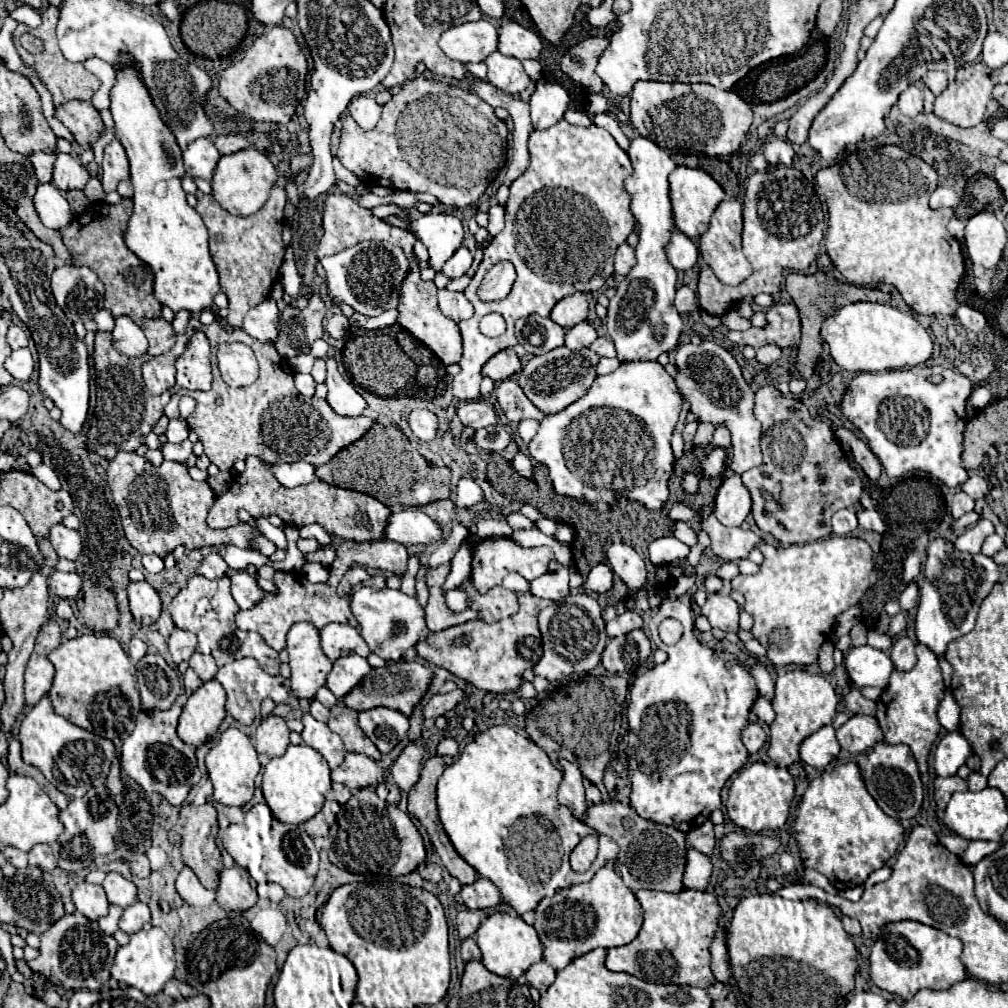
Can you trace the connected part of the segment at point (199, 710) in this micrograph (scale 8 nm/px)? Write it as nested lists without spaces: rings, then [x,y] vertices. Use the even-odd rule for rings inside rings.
[[[213,679],[203,683],[185,703],[177,735],[193,747],[211,739],[225,719],[225,689]]]

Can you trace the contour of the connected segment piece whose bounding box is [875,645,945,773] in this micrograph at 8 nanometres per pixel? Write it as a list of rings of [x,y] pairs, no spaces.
[[[917,645],[917,665],[907,671],[893,671],[891,679],[889,679],[889,687],[881,693],[879,701],[877,701],[877,721],[883,729],[885,735],[885,743],[907,743],[921,773],[927,773],[927,759],[931,753],[933,743],[939,737],[941,725],[937,719],[937,709],[939,703],[943,701],[943,693],[945,693],[945,685],[941,679],[941,671],[939,671],[939,661],[937,657],[931,653],[931,649],[927,649],[925,645]]]

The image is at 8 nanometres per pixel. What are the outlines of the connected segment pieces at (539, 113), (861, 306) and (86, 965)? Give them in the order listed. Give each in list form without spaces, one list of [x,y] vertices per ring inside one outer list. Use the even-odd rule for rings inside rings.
[[[539,81],[535,93],[531,95],[531,121],[535,129],[547,129],[563,119],[569,105],[567,91],[557,83]]]
[[[861,301],[845,305],[837,315],[825,319],[821,337],[827,341],[833,361],[851,373],[915,367],[925,363],[933,351],[927,331],[919,325],[919,321],[915,321],[913,315],[905,315],[891,305],[879,303]]]
[[[77,911],[71,915],[65,913],[41,935],[41,955],[35,961],[29,961],[29,967],[35,973],[47,977],[53,985],[61,985],[65,989],[87,987],[91,991],[97,991],[109,979],[109,969],[117,949],[117,941],[111,935],[105,935],[99,929],[97,921],[91,921]]]

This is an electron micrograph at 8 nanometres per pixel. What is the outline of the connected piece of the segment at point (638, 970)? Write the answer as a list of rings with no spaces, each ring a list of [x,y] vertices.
[[[643,889],[635,895],[643,905],[643,927],[629,945],[607,949],[605,967],[609,971],[629,973],[649,983],[709,987],[715,981],[709,969],[709,943],[719,927],[721,915],[715,895],[693,889],[681,889],[679,893]]]

